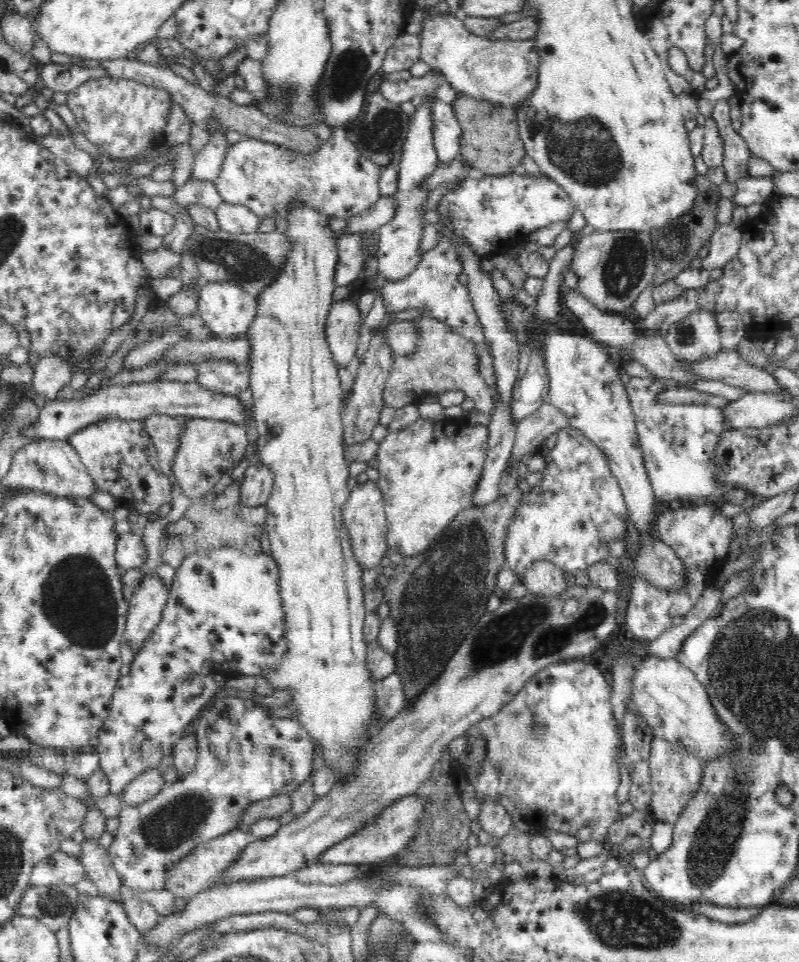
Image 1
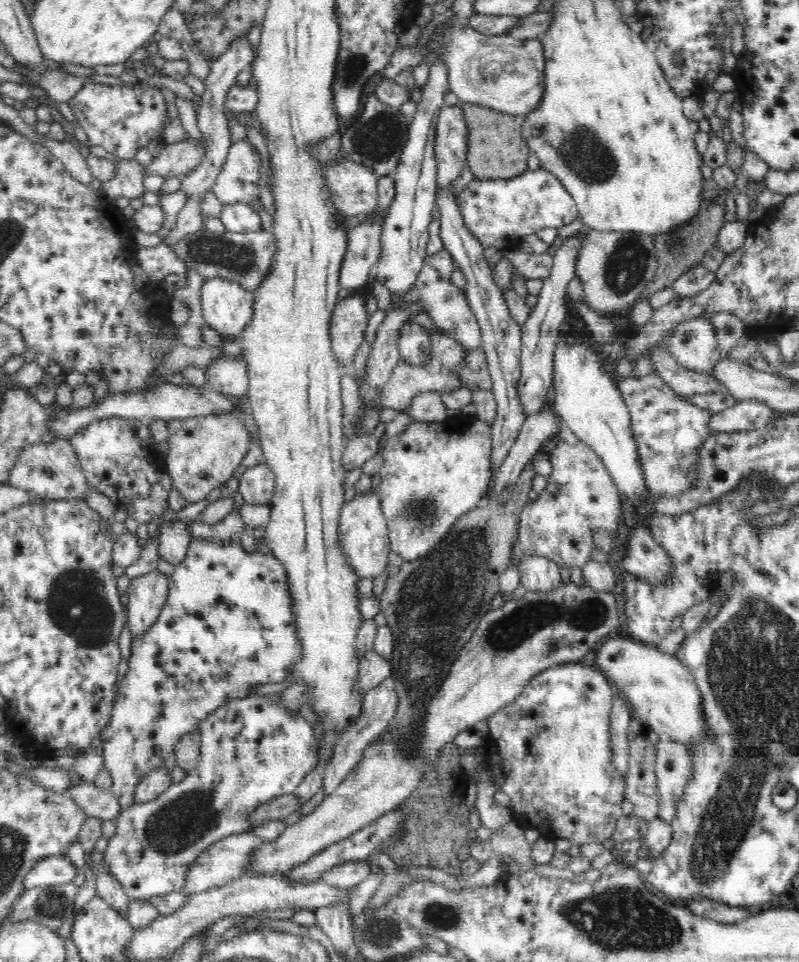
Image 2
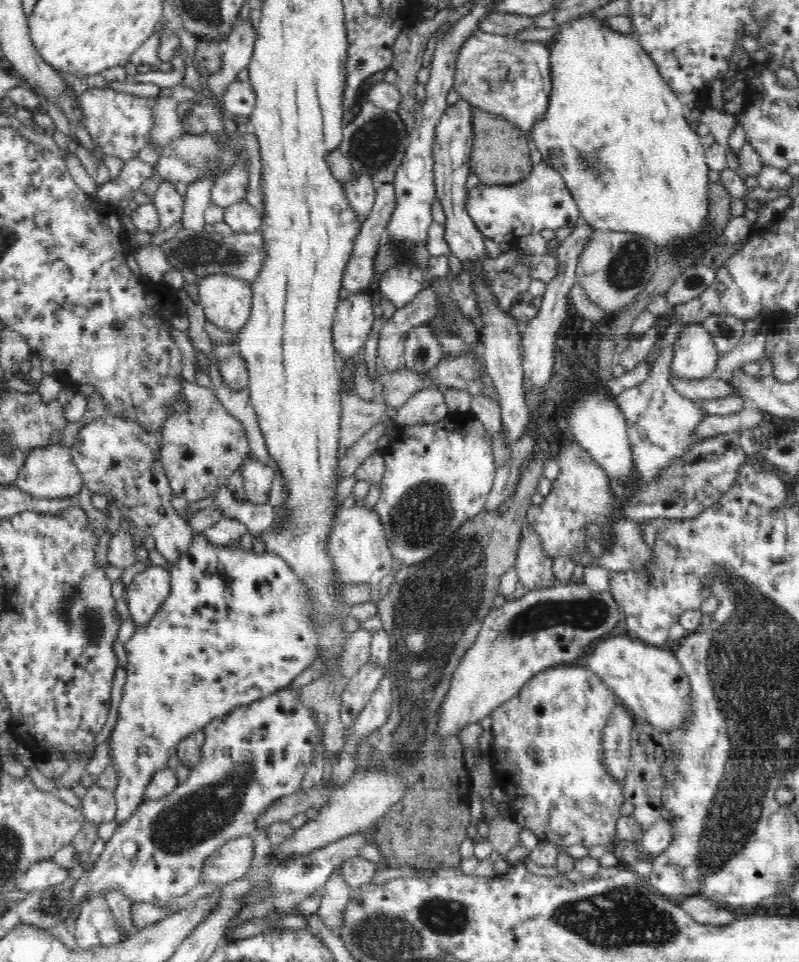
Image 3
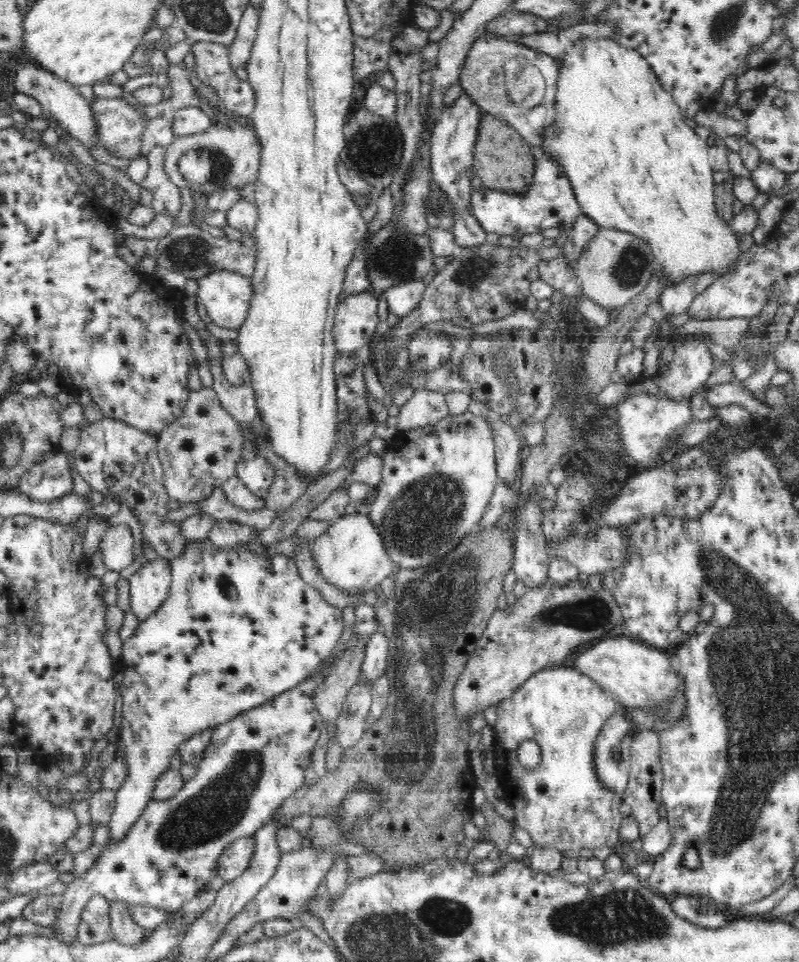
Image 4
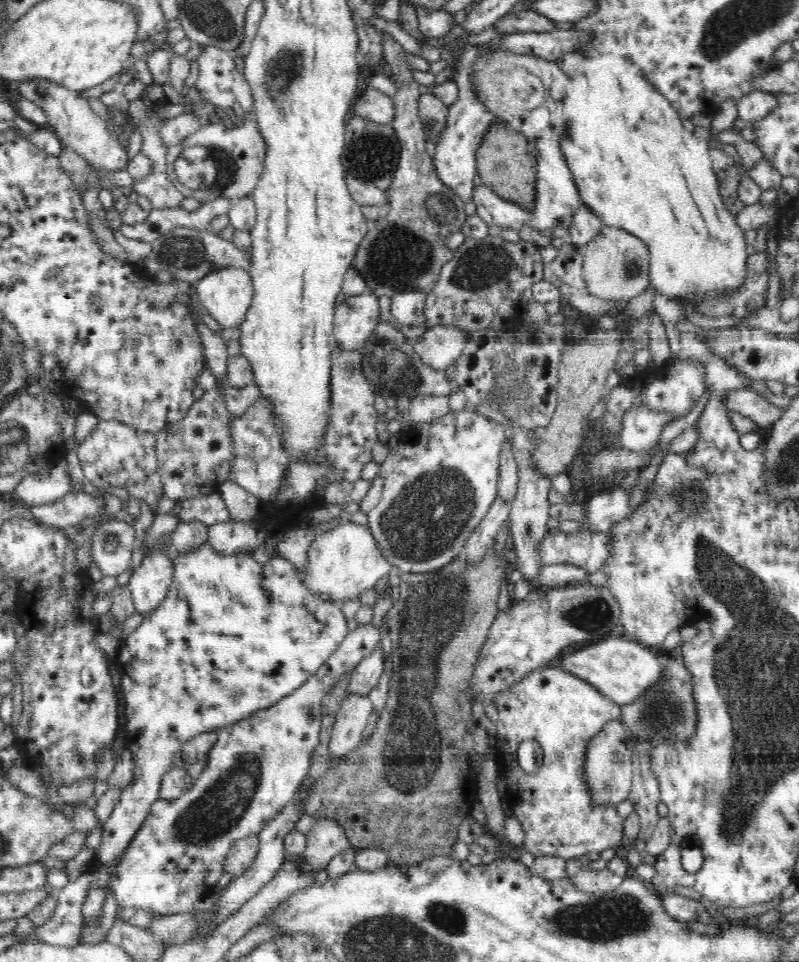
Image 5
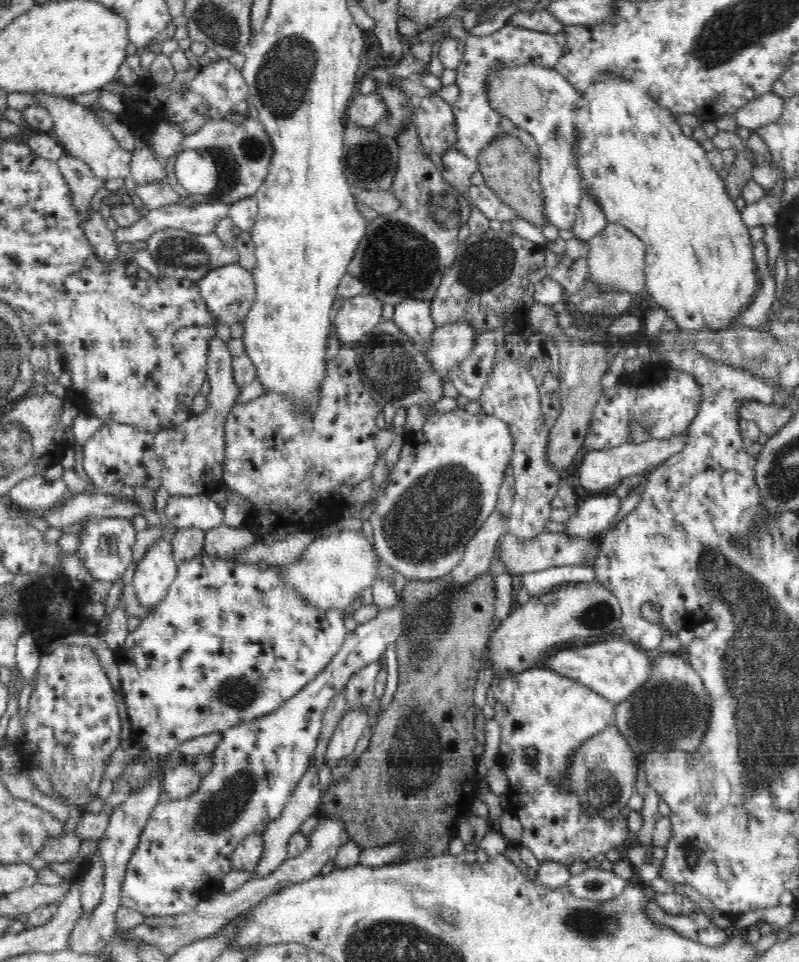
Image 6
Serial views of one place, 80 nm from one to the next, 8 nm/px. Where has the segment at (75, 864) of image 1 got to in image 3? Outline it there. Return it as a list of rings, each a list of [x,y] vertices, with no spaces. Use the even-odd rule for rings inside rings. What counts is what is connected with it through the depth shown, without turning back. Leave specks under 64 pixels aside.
[[[46,859],[33,864],[24,874],[18,875],[16,888],[29,893],[34,889],[59,885],[68,878],[70,870],[58,865],[53,859]]]

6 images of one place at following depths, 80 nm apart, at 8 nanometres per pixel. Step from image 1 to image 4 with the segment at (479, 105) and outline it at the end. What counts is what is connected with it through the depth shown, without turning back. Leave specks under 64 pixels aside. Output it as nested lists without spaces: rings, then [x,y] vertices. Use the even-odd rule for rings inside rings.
[[[484,113],[478,130],[477,143],[473,148],[471,174],[481,178],[482,186],[486,188],[508,193],[524,193],[535,173],[536,160],[530,153],[531,145],[514,128],[489,113]]]

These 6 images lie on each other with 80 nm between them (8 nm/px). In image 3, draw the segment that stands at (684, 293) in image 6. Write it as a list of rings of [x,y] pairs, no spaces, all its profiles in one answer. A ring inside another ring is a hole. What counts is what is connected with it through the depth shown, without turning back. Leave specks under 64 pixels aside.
[[[592,14],[580,18],[574,18],[570,22],[561,25],[559,32],[552,36],[554,46],[550,52],[550,68],[551,68],[551,91],[550,100],[546,107],[544,118],[536,120],[534,132],[531,133],[531,140],[536,144],[536,148],[540,150],[542,155],[542,164],[549,164],[554,170],[557,170],[564,179],[568,190],[575,198],[579,208],[579,216],[581,221],[589,224],[594,229],[612,230],[616,232],[633,232],[641,234],[643,237],[648,237],[657,249],[664,247],[672,247],[676,251],[692,247],[698,247],[698,255],[702,260],[706,250],[701,250],[704,245],[713,247],[714,245],[724,245],[722,235],[716,236],[714,240],[705,242],[703,232],[709,229],[711,224],[707,224],[707,214],[709,209],[709,184],[708,171],[709,166],[706,162],[706,150],[700,143],[700,135],[690,129],[690,122],[684,117],[682,103],[676,96],[676,93],[670,89],[662,75],[658,72],[658,67],[654,65],[652,58],[642,49],[640,42],[635,40],[629,34],[618,33],[609,29],[605,20],[591,18]]]

